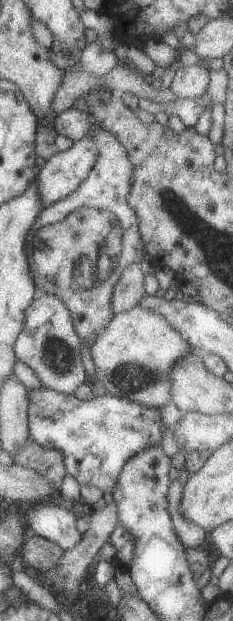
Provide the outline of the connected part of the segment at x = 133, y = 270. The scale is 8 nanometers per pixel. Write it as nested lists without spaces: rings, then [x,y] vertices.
[[[140,262],[131,264],[121,276],[115,290],[115,314],[122,314],[142,305],[146,293],[146,276]]]

